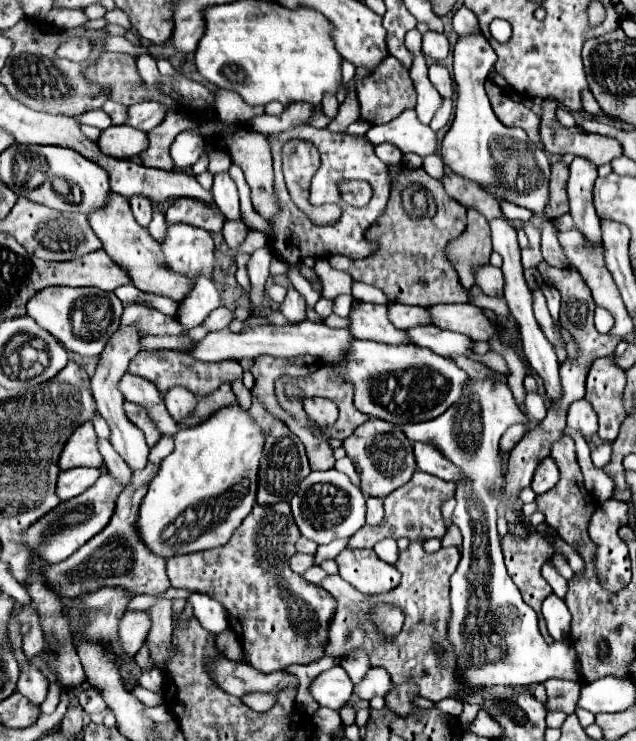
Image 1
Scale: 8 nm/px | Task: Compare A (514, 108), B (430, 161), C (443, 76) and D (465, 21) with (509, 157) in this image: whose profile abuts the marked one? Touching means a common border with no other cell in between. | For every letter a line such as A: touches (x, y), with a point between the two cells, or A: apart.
A: touches (501, 121)
B: touches (443, 162)
C: touches (453, 82)
D: touches (468, 33)

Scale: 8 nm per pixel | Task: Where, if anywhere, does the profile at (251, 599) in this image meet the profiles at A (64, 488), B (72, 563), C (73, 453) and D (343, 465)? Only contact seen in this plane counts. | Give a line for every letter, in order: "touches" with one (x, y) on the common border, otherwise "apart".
A: apart
B: touches (166, 573)
C: apart
D: apart

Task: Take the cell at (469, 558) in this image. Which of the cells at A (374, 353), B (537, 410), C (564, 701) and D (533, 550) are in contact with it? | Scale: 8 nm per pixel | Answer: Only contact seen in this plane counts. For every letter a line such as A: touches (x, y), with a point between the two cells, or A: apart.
A: touches (441, 413)
B: touches (526, 417)
C: touches (563, 678)
D: touches (522, 596)

